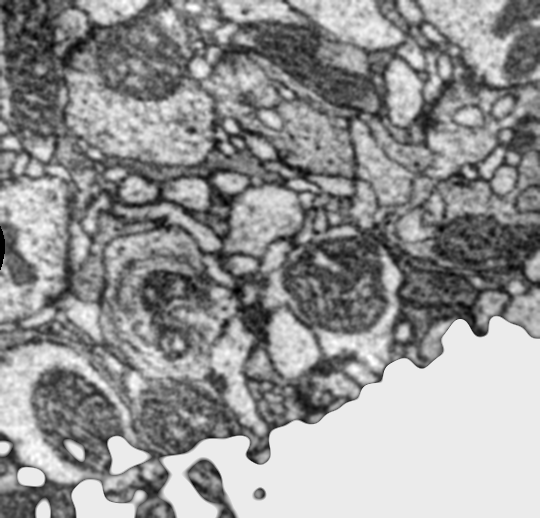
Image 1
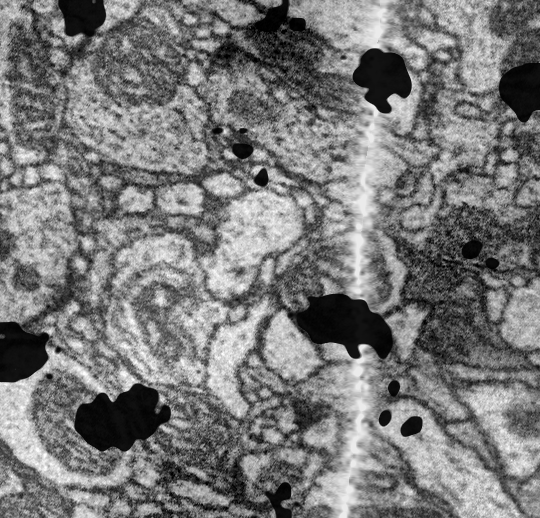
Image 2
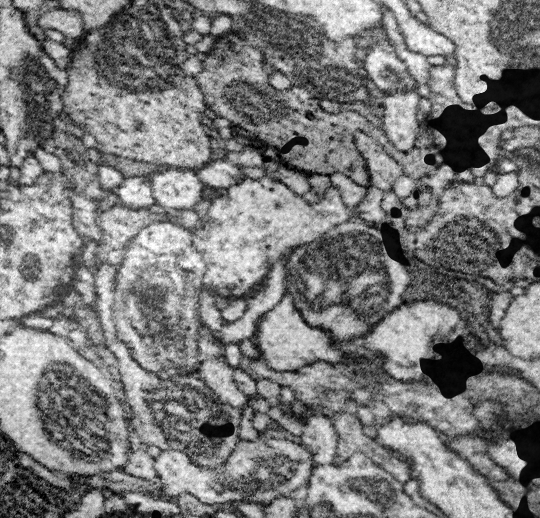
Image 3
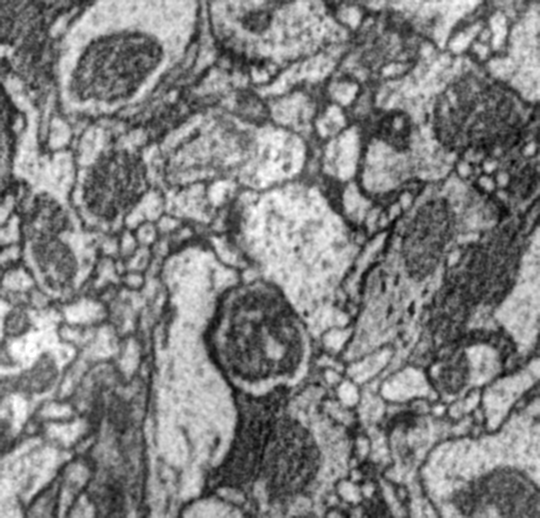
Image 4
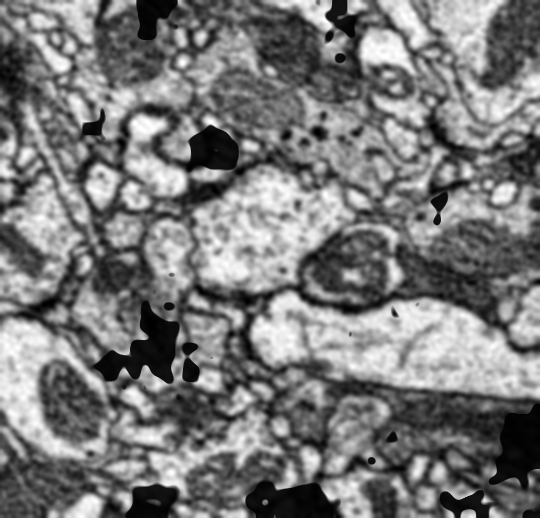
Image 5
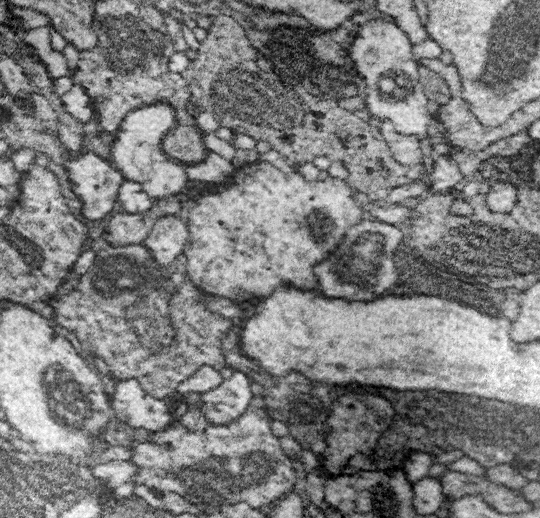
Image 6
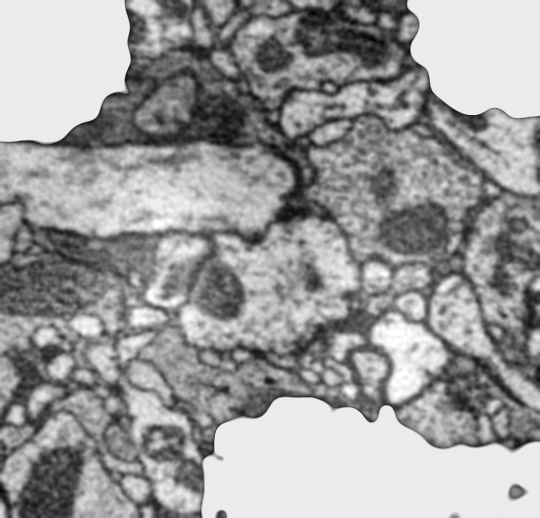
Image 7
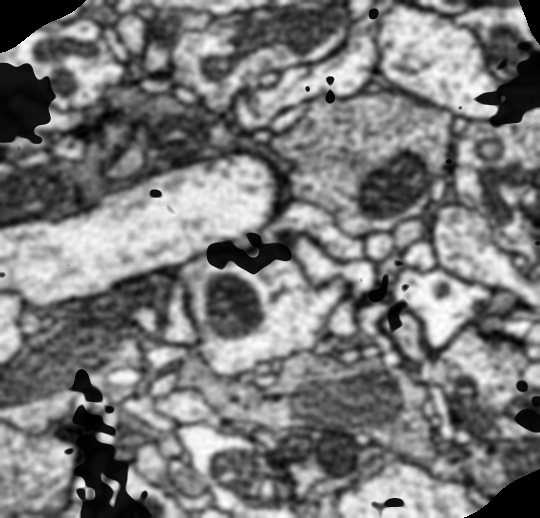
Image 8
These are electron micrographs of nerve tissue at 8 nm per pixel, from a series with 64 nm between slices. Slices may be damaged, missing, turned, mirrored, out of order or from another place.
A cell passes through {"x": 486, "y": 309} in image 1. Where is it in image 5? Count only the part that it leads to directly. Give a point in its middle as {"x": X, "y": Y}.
{"x": 508, "y": 307}

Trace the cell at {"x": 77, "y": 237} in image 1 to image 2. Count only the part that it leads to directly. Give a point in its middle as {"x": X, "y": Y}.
{"x": 79, "y": 267}

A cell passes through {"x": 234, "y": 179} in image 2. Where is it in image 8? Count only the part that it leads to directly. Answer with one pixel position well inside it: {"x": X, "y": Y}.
{"x": 368, "y": 318}

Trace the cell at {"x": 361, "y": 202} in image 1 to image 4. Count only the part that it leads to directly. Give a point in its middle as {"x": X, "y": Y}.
{"x": 323, "y": 361}

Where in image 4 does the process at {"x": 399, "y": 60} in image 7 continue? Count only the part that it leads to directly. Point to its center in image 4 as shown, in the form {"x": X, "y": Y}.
{"x": 60, "y": 254}

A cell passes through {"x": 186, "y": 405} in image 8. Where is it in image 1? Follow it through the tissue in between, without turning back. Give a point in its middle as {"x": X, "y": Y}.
{"x": 404, "y": 101}

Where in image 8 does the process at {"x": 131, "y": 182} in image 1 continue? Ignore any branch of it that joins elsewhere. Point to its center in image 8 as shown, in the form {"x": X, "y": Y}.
{"x": 420, "y": 255}

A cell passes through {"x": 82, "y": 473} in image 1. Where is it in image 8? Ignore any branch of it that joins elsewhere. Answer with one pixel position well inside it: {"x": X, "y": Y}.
{"x": 423, "y": 53}

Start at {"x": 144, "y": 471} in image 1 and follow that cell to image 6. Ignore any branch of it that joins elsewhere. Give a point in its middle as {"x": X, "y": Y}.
{"x": 113, "y": 475}

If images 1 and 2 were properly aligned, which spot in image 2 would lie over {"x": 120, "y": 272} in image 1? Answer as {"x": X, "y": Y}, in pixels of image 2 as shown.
{"x": 119, "y": 279}

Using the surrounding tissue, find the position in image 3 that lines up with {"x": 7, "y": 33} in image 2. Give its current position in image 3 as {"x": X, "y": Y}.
{"x": 8, "y": 26}

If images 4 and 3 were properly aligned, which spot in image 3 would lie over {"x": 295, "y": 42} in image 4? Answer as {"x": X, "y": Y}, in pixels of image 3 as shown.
{"x": 54, "y": 226}

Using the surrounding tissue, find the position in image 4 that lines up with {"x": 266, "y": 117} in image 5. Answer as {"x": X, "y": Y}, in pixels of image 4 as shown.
{"x": 412, "y": 250}

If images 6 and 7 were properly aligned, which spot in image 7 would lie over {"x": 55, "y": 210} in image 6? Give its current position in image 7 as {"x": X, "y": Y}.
{"x": 489, "y": 287}

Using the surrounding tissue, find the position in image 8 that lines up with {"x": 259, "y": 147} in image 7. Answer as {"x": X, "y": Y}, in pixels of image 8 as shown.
{"x": 224, "y": 157}

